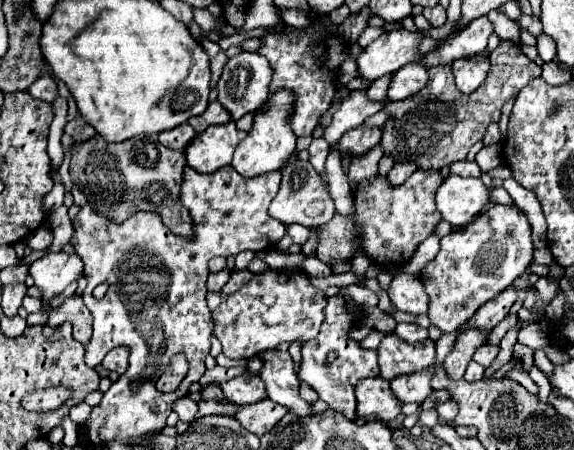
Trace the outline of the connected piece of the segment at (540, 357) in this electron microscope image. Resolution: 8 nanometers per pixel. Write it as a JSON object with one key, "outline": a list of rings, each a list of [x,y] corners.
{"outline":[[[535,350],[535,366],[545,374],[545,378],[547,380],[551,380],[551,376],[553,376],[553,368],[555,368],[555,364],[541,352],[541,350]]]}

